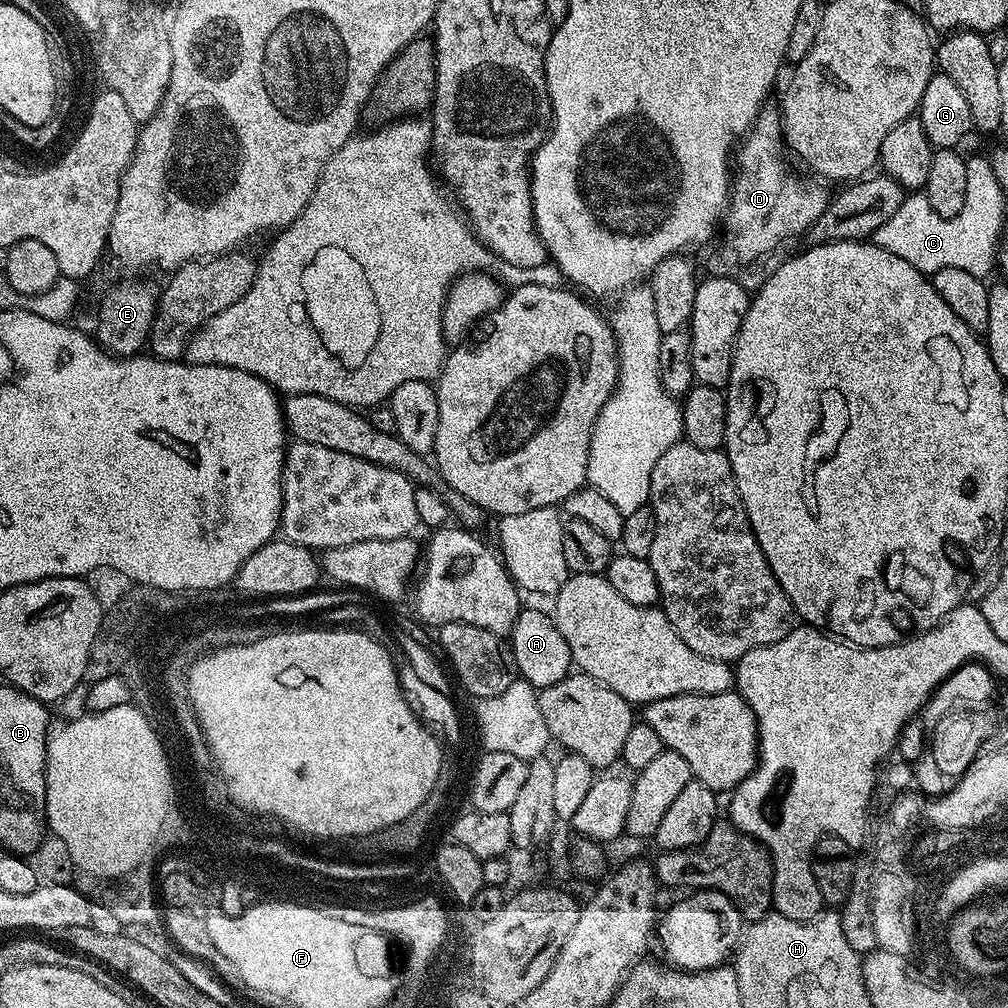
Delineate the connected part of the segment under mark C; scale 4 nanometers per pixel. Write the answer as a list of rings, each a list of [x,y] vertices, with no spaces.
[[[968,156],[964,161],[966,166],[966,206],[954,218],[942,218],[934,214],[934,206],[930,206],[927,195],[905,195],[902,206],[891,216],[883,226],[870,238],[871,243],[877,244],[882,250],[890,250],[891,256],[902,258],[906,264],[921,274],[931,274],[938,270],[957,268],[966,270],[969,274],[984,278],[987,272],[993,271],[998,260],[998,249],[1004,232],[1004,204],[1006,198],[998,186],[998,178],[994,178],[992,161],[985,156]]]

